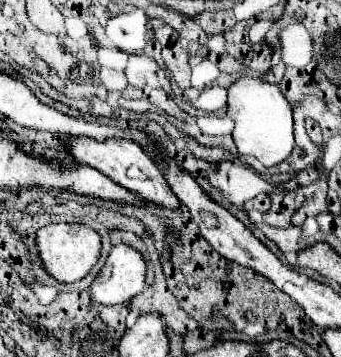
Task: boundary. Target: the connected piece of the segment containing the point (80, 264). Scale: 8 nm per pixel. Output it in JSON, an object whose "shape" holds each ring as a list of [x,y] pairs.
{"shape":[[[49,224],[37,232],[37,248],[51,276],[59,282],[77,282],[97,264],[101,254],[101,236],[83,224]]]}

